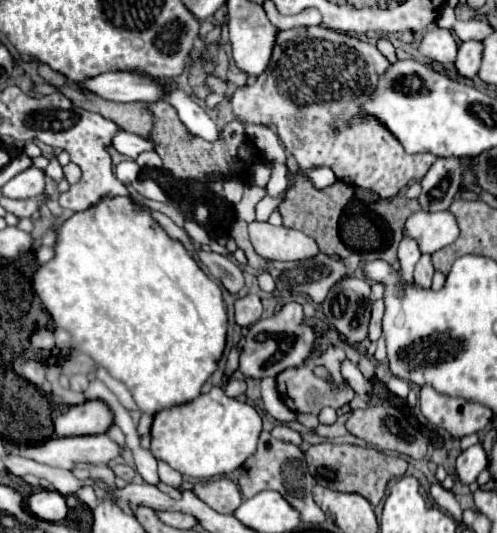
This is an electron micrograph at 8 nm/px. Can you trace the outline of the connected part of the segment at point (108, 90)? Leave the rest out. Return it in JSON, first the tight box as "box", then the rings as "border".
{"box":[77,71,157,103],"border":[[[107,71],[95,77],[87,77],[77,83],[79,87],[117,103],[127,101],[157,101],[157,87],[127,71]]]}

